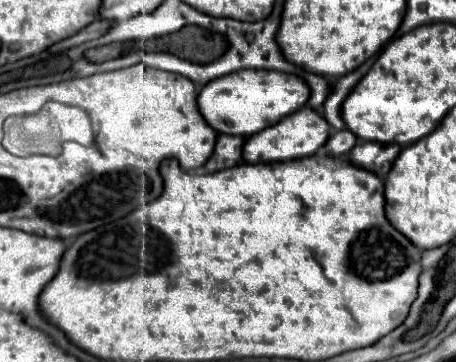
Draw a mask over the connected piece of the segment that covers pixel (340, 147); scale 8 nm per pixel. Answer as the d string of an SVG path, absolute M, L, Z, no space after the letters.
M341 130L341 132L335 132L327 144L325 144L325 150L327 154L331 156L347 156L351 152L351 148L355 146L357 142L357 136L353 132L347 132L347 130Z

